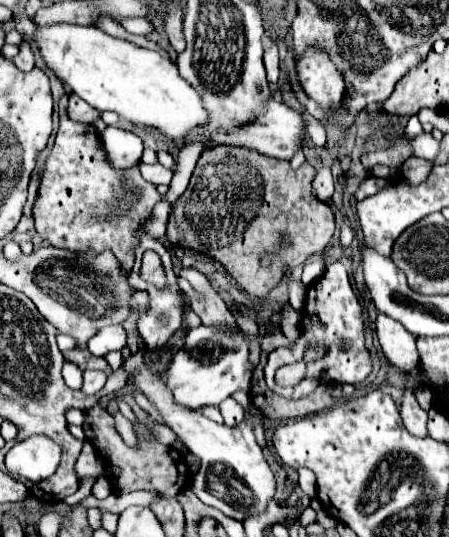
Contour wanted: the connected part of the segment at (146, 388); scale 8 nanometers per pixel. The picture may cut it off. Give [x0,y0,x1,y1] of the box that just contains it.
[124,354,276,520]

